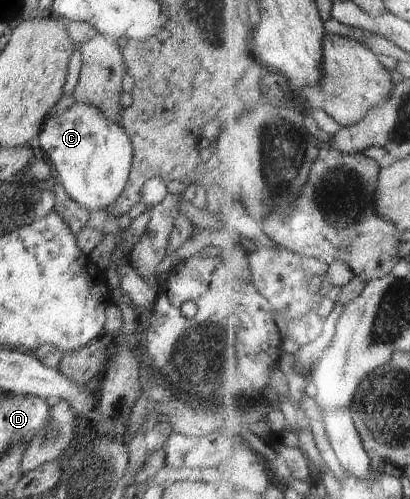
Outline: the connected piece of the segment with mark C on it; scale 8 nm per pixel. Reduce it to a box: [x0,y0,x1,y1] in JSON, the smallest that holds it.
[35,103,133,211]

